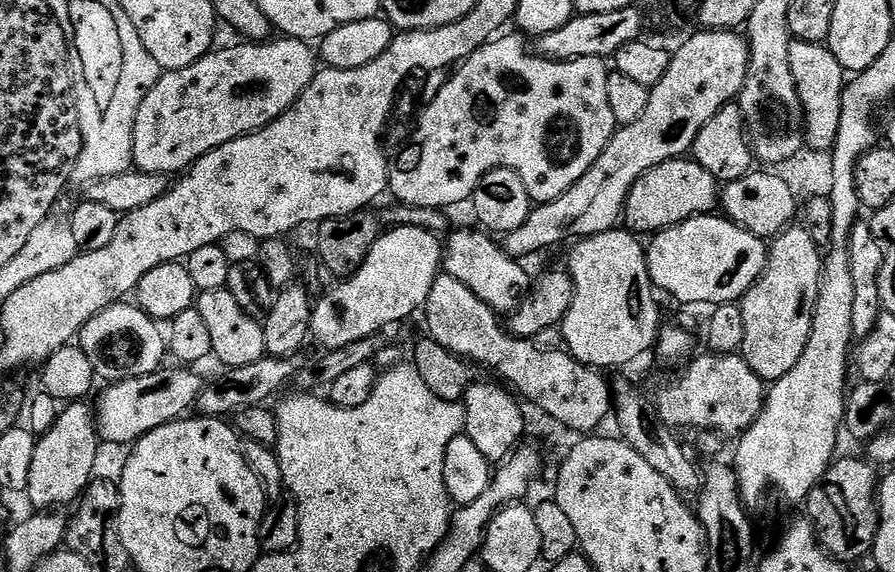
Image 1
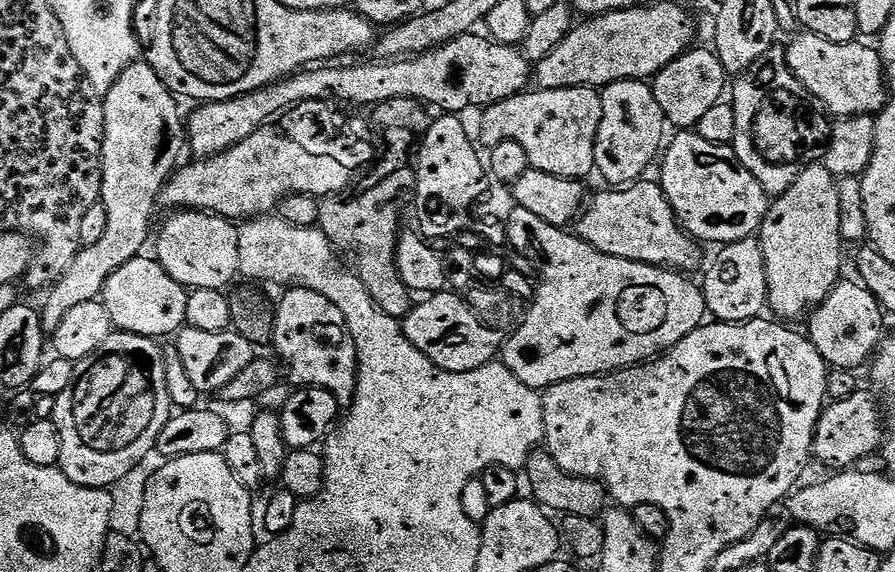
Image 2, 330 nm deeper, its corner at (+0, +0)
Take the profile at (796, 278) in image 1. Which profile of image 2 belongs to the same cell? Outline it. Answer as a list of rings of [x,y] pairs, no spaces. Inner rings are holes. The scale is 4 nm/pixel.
[[[823,162],[809,164],[806,170],[802,170],[802,174],[798,174],[798,178],[788,189],[780,196],[775,197],[768,205],[768,212],[764,215],[764,220],[760,223],[760,231],[758,239],[762,246],[762,254],[766,262],[766,286],[768,287],[768,308],[773,317],[779,318],[784,322],[796,322],[801,318],[807,317],[813,308],[817,308],[822,301],[824,301],[830,294],[830,290],[834,290],[834,286],[840,283],[842,273],[840,273],[840,247],[842,241],[840,238],[840,215],[838,214],[838,190],[836,189],[837,177],[830,174],[830,170],[826,170]]]

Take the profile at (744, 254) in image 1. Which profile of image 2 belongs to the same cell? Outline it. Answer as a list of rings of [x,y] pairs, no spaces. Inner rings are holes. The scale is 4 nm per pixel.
[[[641,178],[634,184],[621,187],[619,190],[604,190],[587,201],[574,224],[575,235],[594,246],[602,254],[626,258],[643,264],[653,264],[656,268],[689,270],[700,260],[701,245],[693,240],[676,221],[674,210],[655,179]]]

